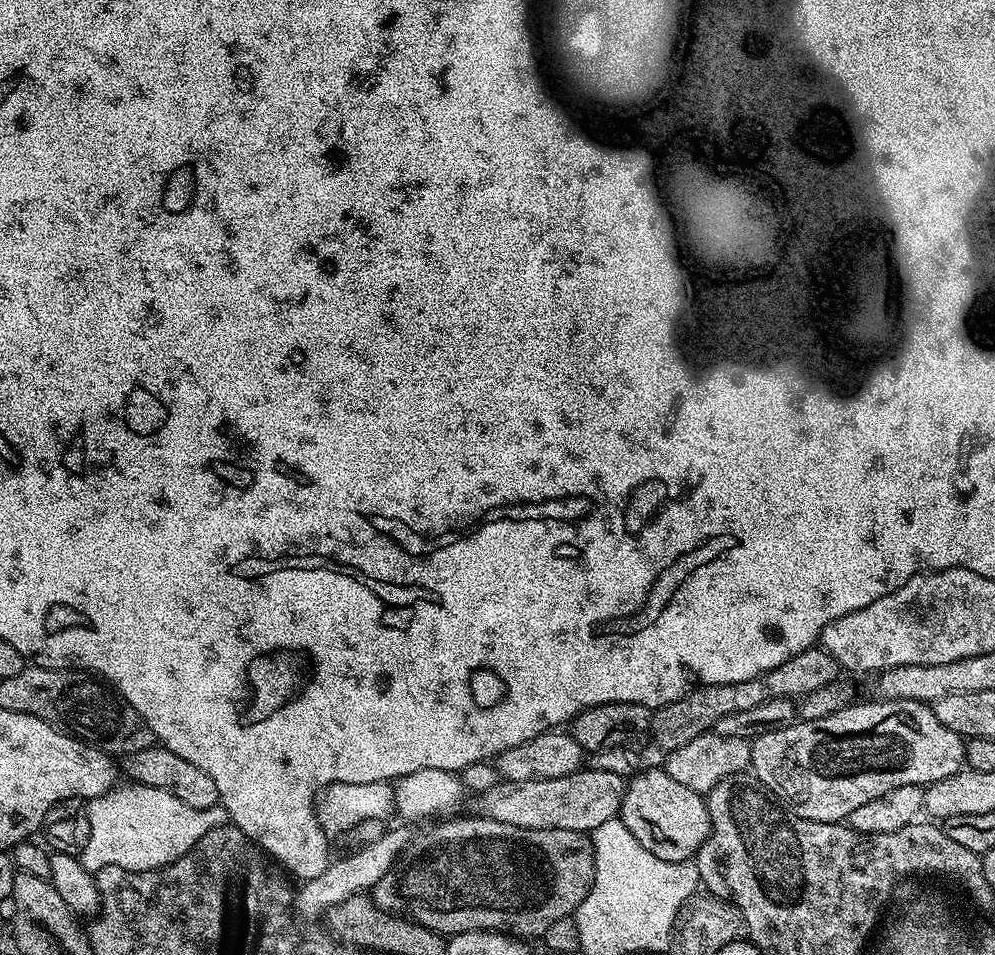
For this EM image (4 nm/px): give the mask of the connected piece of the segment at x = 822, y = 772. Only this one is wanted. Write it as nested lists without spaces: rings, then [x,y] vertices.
[[[883,698],[875,702],[877,704],[853,703],[840,712],[818,718],[817,721],[800,720],[783,728],[761,732],[751,741],[750,768],[753,773],[756,771],[755,779],[783,804],[792,816],[834,824],[847,821],[849,814],[858,810],[858,806],[864,805],[865,802],[874,802],[874,798],[882,798],[882,794],[898,786],[927,786],[942,778],[950,778],[965,767],[965,737],[954,734],[954,730],[946,730],[946,726],[938,722],[929,705],[913,700]]]

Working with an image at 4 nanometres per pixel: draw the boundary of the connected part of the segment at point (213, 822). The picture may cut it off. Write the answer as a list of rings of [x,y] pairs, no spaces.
[[[131,782],[125,785],[125,788],[117,786],[105,796],[87,801],[90,830],[82,859],[88,871],[93,874],[106,866],[122,866],[129,873],[145,872],[151,868],[164,868],[185,856],[190,849],[195,848],[201,838],[210,834],[210,830],[225,827],[229,823],[228,812],[222,806],[194,810],[194,806],[186,806],[182,798],[174,798],[174,794],[166,790]]]

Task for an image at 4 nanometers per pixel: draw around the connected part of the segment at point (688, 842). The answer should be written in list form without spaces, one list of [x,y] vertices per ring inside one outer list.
[[[662,770],[639,773],[627,781],[618,803],[618,819],[634,840],[657,860],[684,862],[708,837],[708,808],[701,793],[674,782]]]

